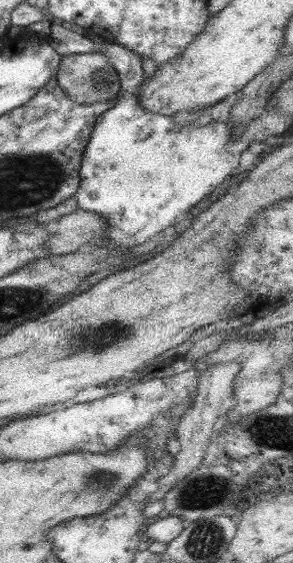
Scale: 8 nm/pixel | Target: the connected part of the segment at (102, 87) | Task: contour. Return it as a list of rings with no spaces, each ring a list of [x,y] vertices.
[[[99,51],[61,56],[55,80],[67,97],[71,98],[73,102],[83,105],[112,100],[120,91],[120,81],[115,69],[107,61],[107,57],[101,55]]]

